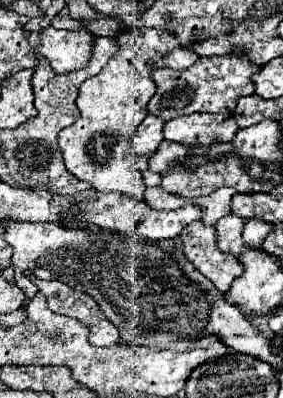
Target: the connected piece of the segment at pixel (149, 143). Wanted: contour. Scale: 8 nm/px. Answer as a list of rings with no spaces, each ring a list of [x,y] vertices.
[[[147,115],[131,139],[131,153],[153,153],[163,141],[163,119]]]

